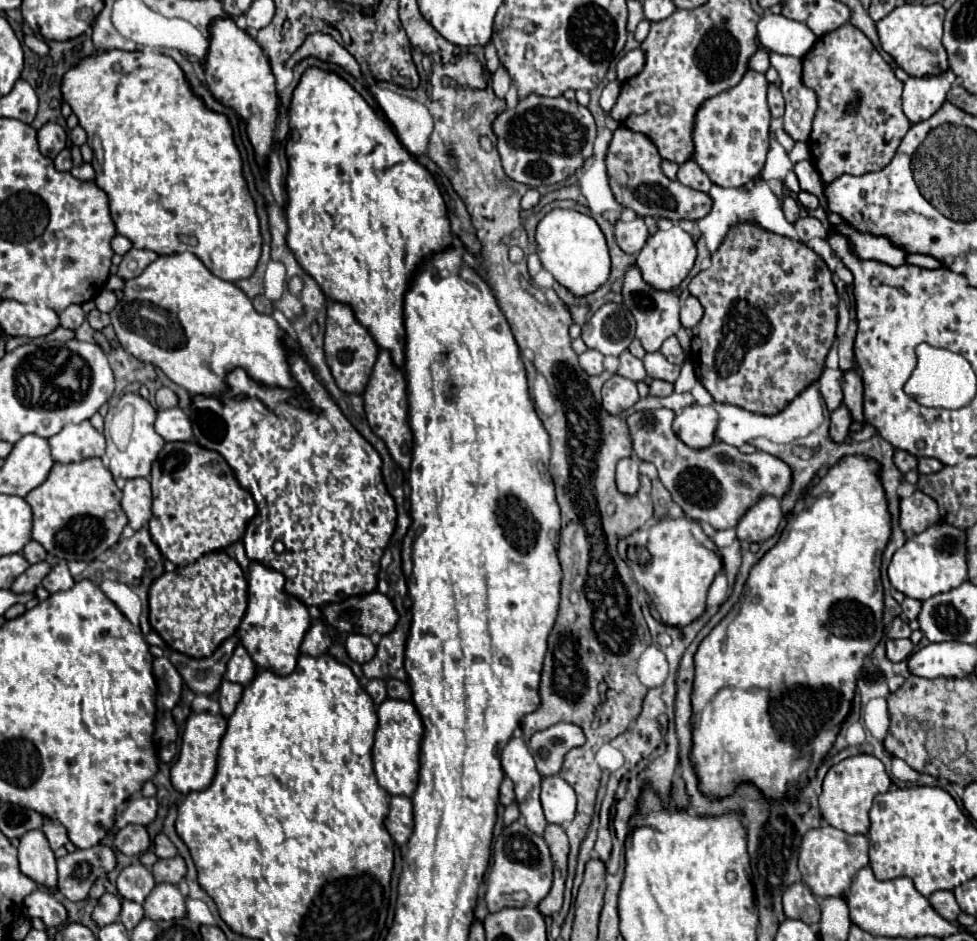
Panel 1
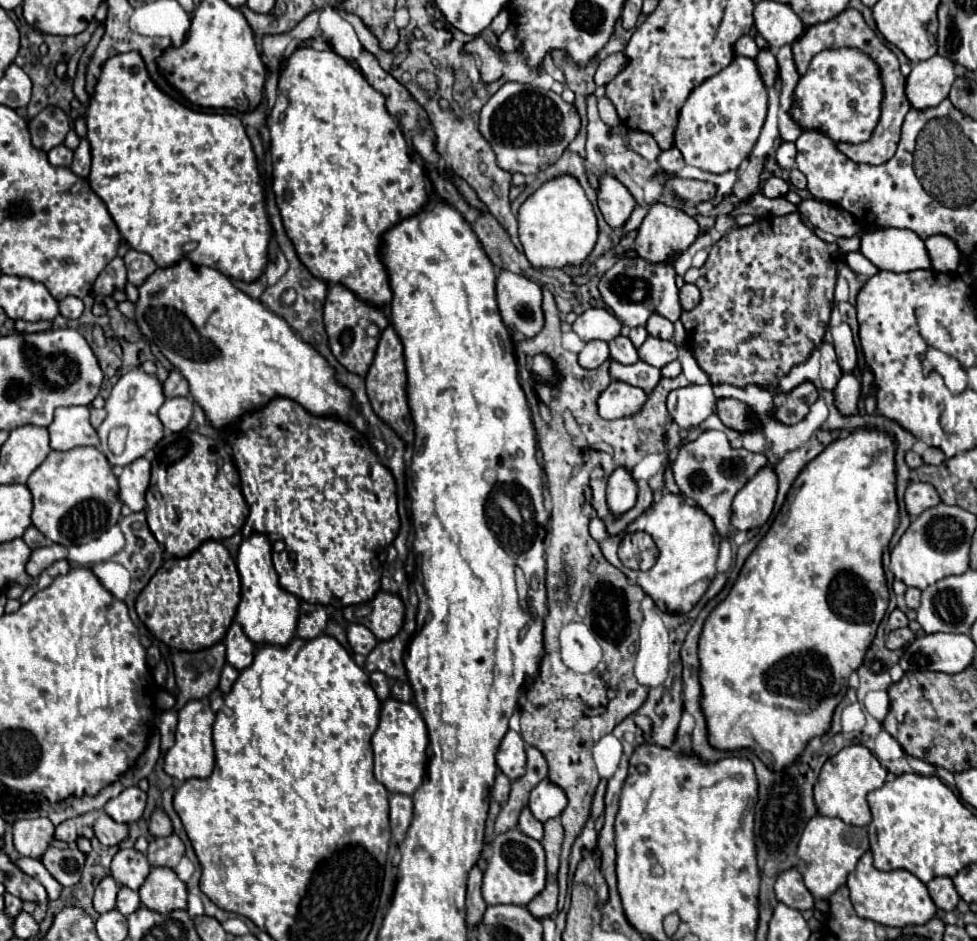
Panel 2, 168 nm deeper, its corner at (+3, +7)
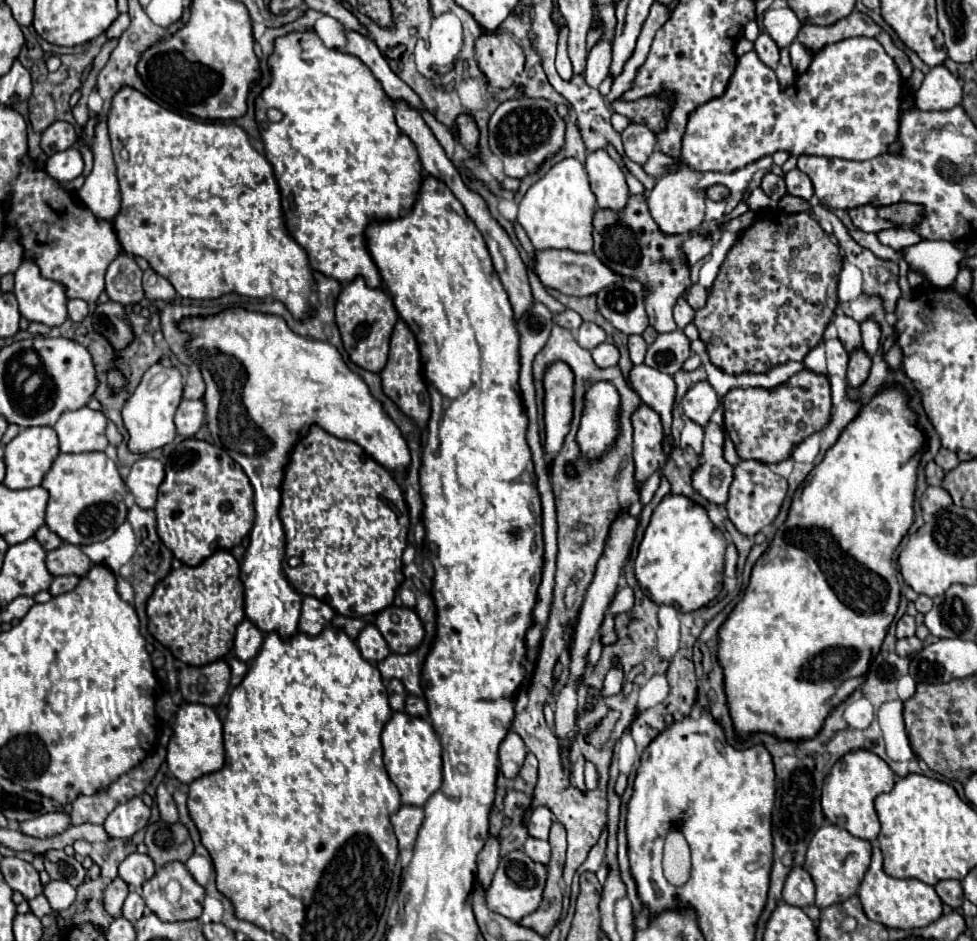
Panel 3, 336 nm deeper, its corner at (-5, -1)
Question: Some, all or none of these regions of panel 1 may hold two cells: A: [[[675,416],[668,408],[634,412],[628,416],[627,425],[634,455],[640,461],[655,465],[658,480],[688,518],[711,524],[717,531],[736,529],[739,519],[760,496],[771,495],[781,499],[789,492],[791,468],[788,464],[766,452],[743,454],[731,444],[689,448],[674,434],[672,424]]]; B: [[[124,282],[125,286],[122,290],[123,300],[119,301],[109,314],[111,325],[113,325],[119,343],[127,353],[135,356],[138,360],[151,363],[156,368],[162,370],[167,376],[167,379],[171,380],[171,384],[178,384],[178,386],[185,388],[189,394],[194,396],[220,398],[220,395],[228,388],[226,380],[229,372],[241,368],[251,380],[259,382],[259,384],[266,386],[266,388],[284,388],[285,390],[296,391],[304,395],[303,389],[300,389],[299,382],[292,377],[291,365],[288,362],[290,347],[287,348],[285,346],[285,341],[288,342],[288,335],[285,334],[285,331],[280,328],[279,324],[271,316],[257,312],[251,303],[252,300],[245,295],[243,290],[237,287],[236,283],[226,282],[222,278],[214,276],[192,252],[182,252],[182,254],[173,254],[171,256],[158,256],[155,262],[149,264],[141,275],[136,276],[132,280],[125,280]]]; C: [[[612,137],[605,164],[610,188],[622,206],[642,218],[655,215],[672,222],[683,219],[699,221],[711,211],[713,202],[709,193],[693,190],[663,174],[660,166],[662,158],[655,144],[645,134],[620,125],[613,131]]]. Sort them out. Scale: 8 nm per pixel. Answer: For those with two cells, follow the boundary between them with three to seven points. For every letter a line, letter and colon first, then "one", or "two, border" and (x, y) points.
A: one
B: one
C: one

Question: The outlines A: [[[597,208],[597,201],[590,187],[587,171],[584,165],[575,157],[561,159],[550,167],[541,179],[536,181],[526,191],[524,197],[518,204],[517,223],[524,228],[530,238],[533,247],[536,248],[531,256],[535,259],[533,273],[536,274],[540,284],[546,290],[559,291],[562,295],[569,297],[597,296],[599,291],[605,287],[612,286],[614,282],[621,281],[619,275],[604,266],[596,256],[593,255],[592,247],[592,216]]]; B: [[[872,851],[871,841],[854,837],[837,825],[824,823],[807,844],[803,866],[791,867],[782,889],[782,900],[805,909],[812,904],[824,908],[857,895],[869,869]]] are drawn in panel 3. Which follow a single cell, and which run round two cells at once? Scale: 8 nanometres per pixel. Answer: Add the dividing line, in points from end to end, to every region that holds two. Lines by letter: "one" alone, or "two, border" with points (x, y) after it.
A: two, border (536, 249), (554, 247), (591, 252)
B: two, border (803, 866), (814, 885), (815, 903)

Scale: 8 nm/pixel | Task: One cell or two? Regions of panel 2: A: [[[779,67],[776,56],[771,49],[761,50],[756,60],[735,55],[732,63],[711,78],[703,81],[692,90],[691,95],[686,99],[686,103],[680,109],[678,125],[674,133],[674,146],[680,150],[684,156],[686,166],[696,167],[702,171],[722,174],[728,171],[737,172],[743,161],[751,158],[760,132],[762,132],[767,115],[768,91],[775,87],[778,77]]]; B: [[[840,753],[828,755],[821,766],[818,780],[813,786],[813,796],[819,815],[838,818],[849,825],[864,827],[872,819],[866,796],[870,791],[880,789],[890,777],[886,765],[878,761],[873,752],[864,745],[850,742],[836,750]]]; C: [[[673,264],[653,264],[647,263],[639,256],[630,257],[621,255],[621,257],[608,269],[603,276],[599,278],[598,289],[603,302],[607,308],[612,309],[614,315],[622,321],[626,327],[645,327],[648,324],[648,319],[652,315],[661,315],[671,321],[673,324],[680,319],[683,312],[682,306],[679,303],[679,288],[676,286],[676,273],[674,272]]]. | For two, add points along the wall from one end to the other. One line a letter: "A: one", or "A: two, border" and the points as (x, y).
A: two, border (755, 60), (760, 78), (767, 88)
B: one
C: one

